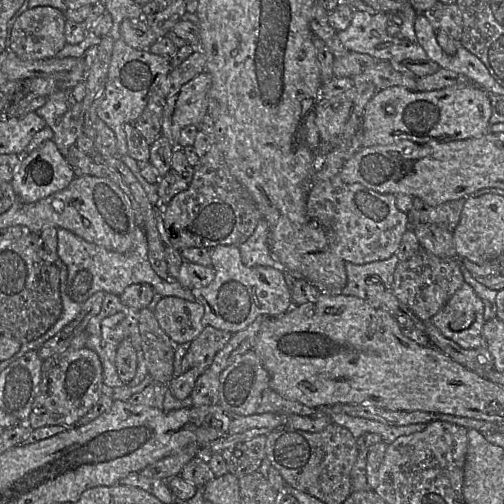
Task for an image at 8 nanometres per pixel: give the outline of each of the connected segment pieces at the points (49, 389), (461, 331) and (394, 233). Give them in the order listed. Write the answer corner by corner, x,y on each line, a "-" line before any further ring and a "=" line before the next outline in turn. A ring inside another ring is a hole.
69,347
44,360
41,367
41,381
26,423
30,429
74,424
99,401
104,384
103,368
97,353
93,350
87,347
=
467,283
453,294
431,322
447,338
463,348
485,346
483,336
484,303
=
339,174
313,183
306,208
310,220
324,232
331,251
345,263
367,264
390,258
410,227
408,214
396,206
396,195
382,194
359,183
344,183

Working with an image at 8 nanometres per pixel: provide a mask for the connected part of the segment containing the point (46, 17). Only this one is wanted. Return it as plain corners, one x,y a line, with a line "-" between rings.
53,7
25,10
14,22
9,52
21,60
44,60
55,57
66,45
65,16

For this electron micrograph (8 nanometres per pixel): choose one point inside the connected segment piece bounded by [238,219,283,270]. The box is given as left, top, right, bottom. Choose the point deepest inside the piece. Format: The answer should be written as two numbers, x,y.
255,251

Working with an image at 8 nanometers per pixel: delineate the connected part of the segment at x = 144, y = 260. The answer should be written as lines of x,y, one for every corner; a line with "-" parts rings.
136,227
133,247
127,253
107,250
102,246
83,240
66,229
59,228
57,229
57,254
59,260
67,267
67,286
71,284
76,274
80,271
87,271
92,277
90,287
84,292
76,296
68,294
74,302
79,304
82,304
99,291
119,296
128,286
133,284
148,284
153,288
155,293
162,297
173,296
190,302
197,302
189,289
184,288
177,281
167,281
156,274
148,259
148,245
145,231
140,227

